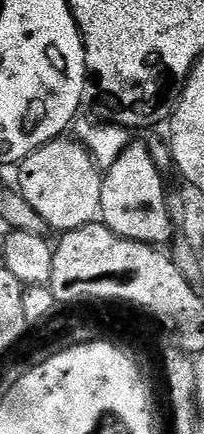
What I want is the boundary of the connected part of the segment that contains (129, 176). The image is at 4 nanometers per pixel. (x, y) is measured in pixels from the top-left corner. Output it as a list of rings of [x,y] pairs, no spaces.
[[[132,142],[128,145],[112,167],[106,168],[101,189],[101,219],[113,233],[123,239],[132,239],[138,243],[163,245],[173,235],[173,220],[167,211],[168,188],[163,188],[164,172],[154,163],[150,150],[141,144]]]

